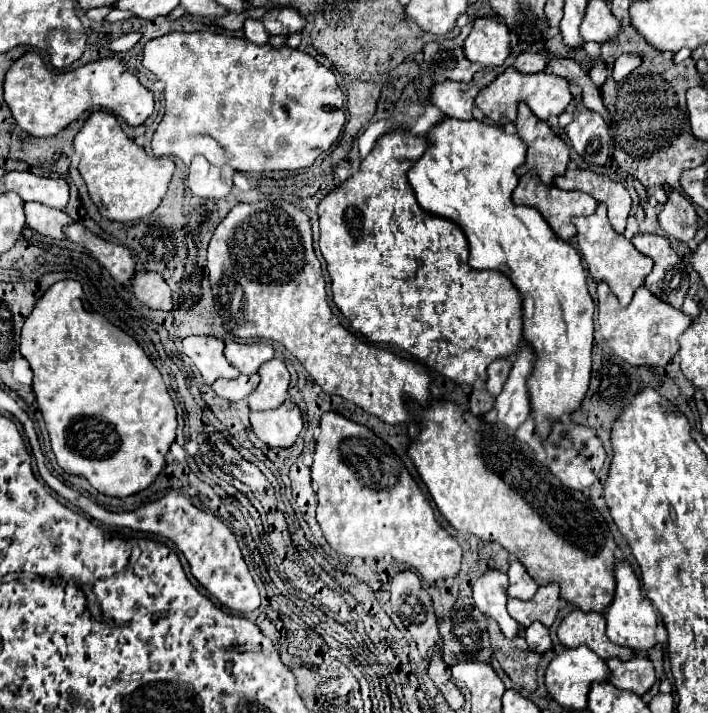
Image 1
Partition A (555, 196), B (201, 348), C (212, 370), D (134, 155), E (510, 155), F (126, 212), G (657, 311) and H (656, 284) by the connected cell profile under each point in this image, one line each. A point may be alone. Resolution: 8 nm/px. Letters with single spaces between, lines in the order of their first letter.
A
B C
D F
E
G
H

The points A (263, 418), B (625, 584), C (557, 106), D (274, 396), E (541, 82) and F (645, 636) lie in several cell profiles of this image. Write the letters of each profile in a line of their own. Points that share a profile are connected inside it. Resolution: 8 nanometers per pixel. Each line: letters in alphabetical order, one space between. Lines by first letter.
A
B F
C E
D

